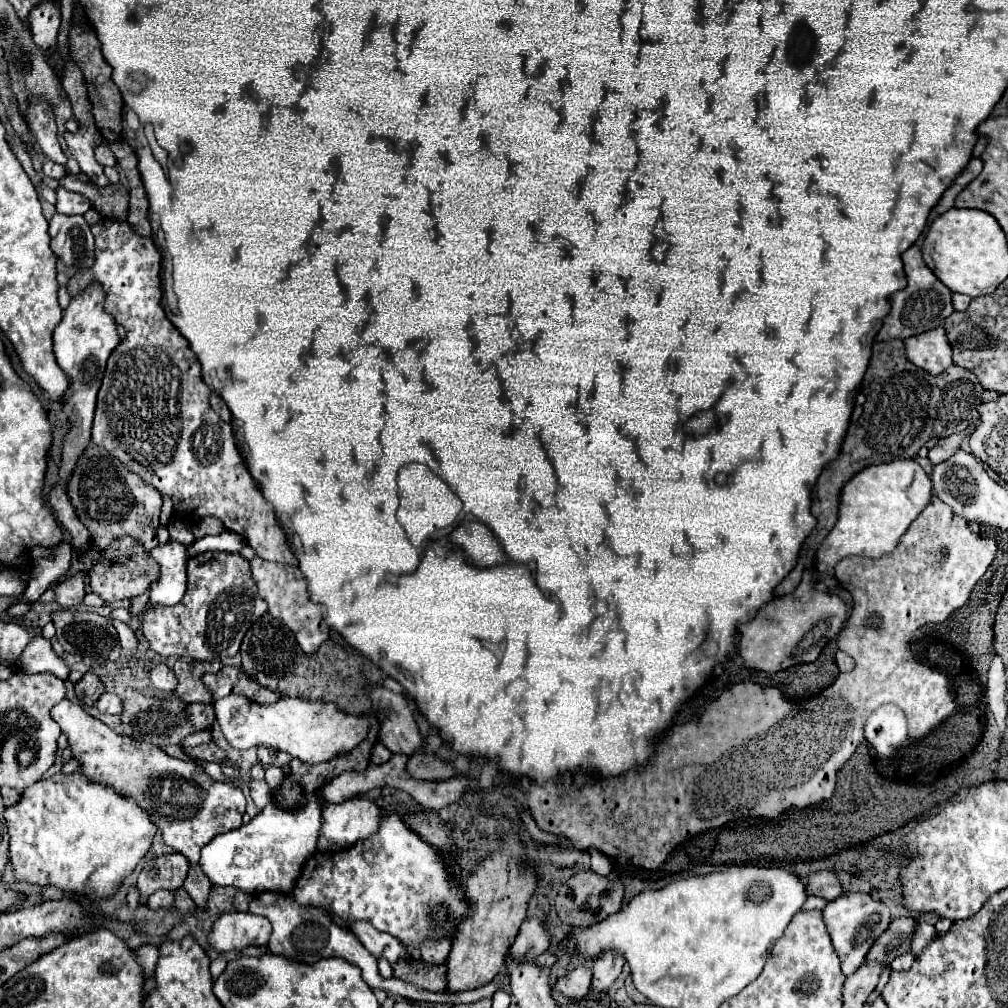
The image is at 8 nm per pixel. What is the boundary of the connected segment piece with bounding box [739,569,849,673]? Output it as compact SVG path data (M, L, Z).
M805 569L797 589L763 607L763 611L749 623L739 625L741 643L739 655L745 667L775 673L799 663L813 663L827 641L835 639L847 625L847 605L835 593L815 589L813 571Z

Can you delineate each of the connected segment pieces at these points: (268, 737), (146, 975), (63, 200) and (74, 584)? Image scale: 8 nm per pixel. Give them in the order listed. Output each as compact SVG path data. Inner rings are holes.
M227 695L213 703L217 723L233 749L247 751L251 747L269 747L273 751L285 751L303 763L321 763L337 755L351 751L367 735L367 717L353 717L337 711L333 705L299 701L281 697L273 705L261 707L259 703L249 703L249 699L239 695Z
M145 943L143 947L133 949L133 951L135 951L135 961L141 963L141 969L143 969L143 979L145 979L143 987L149 991L153 987L153 969L157 963L157 945Z
M57 187L57 213L63 215L83 215L87 209L91 209L91 203L87 197L67 191L65 187Z
M79 571L75 575L71 575L65 581L59 581L55 585L55 601L67 609L67 607L77 607L81 605L81 599L85 595L85 585L83 579L87 577L87 571Z

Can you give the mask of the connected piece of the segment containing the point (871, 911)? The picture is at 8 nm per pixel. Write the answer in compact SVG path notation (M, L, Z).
M845 893L823 909L825 915L825 925L829 927L833 945L837 947L837 953L841 955L841 969L849 977L853 975L865 961L865 955L877 941L877 937L889 927L891 923L891 913L889 907L881 901L875 901L869 893Z

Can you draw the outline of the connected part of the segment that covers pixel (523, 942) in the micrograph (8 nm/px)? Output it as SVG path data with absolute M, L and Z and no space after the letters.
M527 917L519 929L515 943L509 947L509 955L519 963L533 961L549 947L549 933L537 919Z

